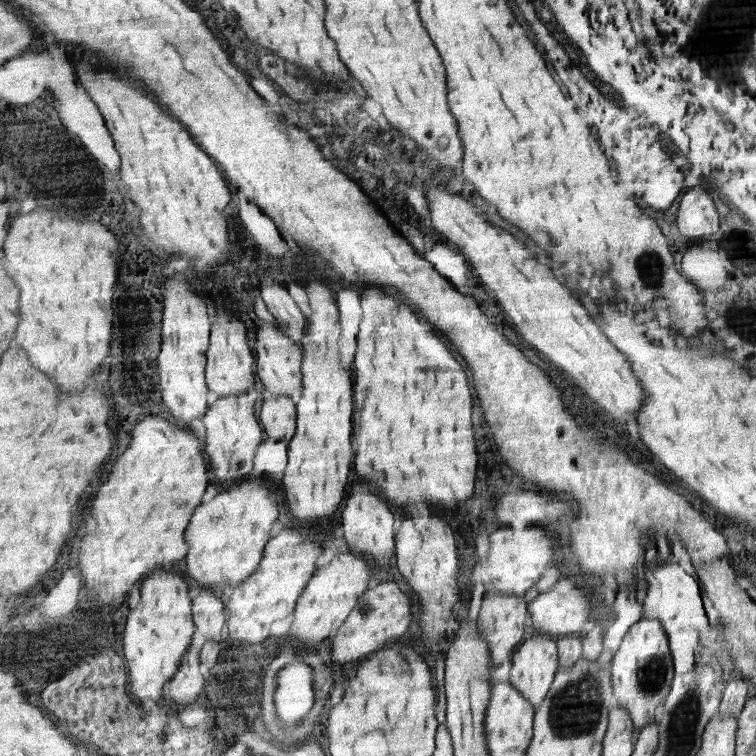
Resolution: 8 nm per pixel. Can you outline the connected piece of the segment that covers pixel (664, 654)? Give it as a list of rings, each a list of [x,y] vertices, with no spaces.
[[[641,620],[635,626],[631,626],[610,668],[617,705],[625,707],[635,721],[636,732],[633,735],[633,744],[637,744],[642,728],[660,717],[660,711],[667,697],[670,696],[676,675],[674,654],[671,654],[669,638],[663,630],[663,624],[659,620]]]

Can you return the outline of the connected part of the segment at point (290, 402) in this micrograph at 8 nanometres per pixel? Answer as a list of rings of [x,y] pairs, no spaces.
[[[268,394],[261,406],[260,417],[267,434],[275,440],[292,440],[298,427],[297,397]]]

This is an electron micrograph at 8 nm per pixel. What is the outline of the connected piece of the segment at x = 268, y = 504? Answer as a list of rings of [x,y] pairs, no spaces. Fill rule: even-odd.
[[[259,482],[239,483],[233,490],[227,489],[223,494],[220,491],[208,503],[199,505],[186,532],[190,546],[185,560],[187,576],[196,580],[203,590],[229,593],[257,571],[279,514],[279,496],[273,494],[267,484]]]

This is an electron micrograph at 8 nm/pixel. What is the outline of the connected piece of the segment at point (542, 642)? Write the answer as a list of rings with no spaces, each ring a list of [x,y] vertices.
[[[533,634],[515,651],[512,662],[511,684],[538,707],[550,693],[561,668],[556,637]]]

